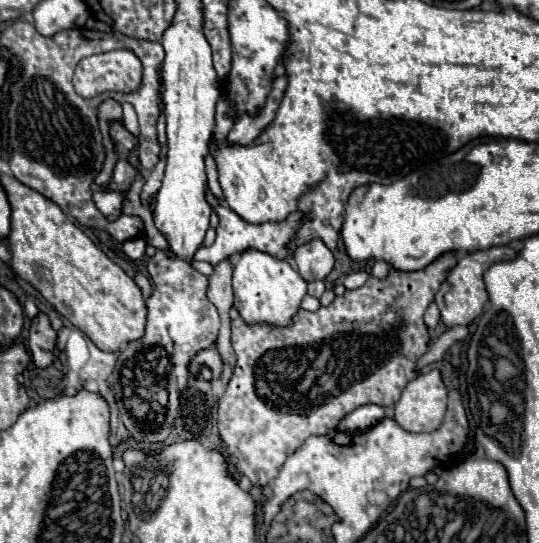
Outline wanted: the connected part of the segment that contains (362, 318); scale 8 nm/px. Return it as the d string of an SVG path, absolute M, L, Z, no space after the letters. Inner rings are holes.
M448 251L444 255L440 255L436 261L432 261L430 265L426 265L424 269L420 271L398 271L394 267L390 267L390 273L388 277L384 277L382 281L378 281L374 275L368 277L368 281L360 287L360 289L354 289L354 291L346 291L342 297L338 297L334 303L330 303L328 307L320 307L318 311L310 313L310 311L304 311L300 309L292 321L292 327L268 327L268 325L246 325L240 317L232 321L232 347L236 351L236 367L234 367L234 373L232 373L232 379L230 379L230 385L226 387L224 395L220 397L220 403L218 403L218 429L220 429L220 439L226 443L228 451L230 451L230 457L234 459L234 465L238 469L240 475L246 475L250 479L252 485L256 487L266 487L280 471L280 467L284 465L286 457L292 455L310 435L326 435L326 433L334 433L338 423L350 413L354 411L356 407L360 405L366 405L366 403L376 403L376 405L382 405L382 407L390 407L394 405L404 387L408 385L408 381L412 381L416 377L414 373L414 363L416 359L428 351L428 329L422 321L424 317L424 311L428 309L428 305L434 301L434 295L436 291L440 289L442 281L446 279L448 271L456 265L456 253ZM262 395L274 395L274 403Z

